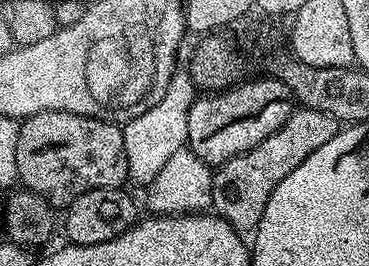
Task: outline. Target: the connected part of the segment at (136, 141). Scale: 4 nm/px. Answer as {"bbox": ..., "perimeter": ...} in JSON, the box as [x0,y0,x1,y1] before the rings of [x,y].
{"bbox":[123,70,197,187],"perimeter":[[[176,70],[170,79],[170,85],[166,89],[161,101],[133,119],[124,124],[123,138],[127,157],[128,178],[141,187],[148,186],[165,162],[176,153],[177,150],[186,146],[188,137],[188,117],[192,104],[195,102],[197,90],[192,82],[188,70]]]}

